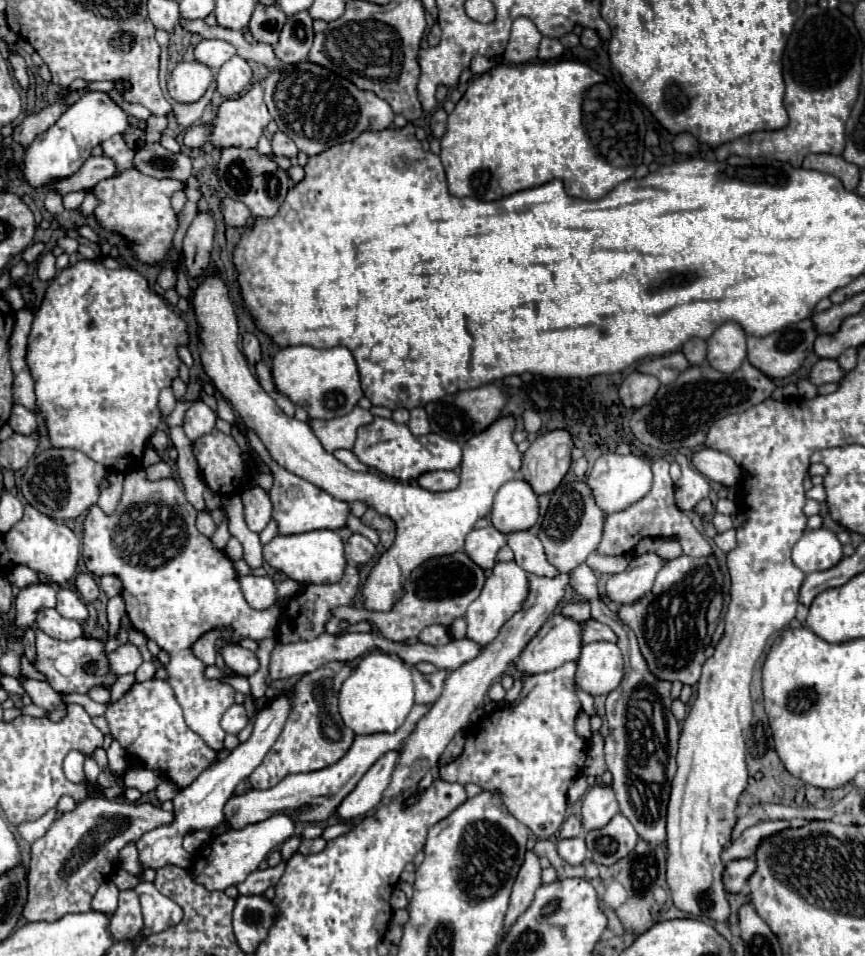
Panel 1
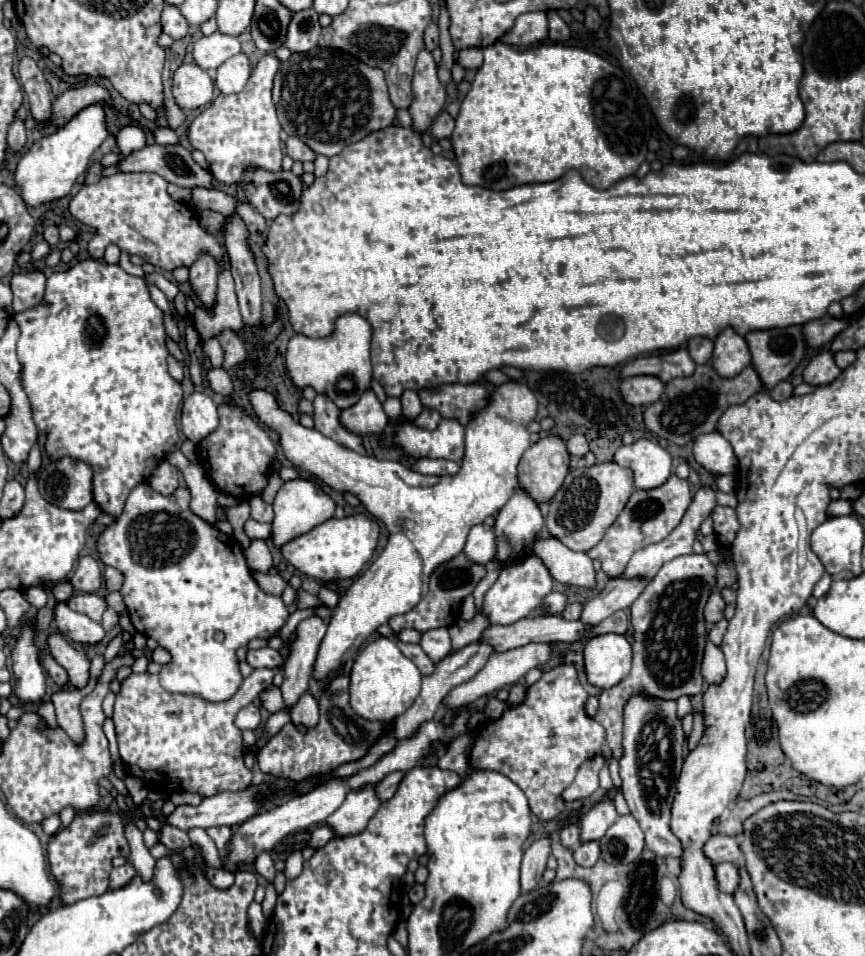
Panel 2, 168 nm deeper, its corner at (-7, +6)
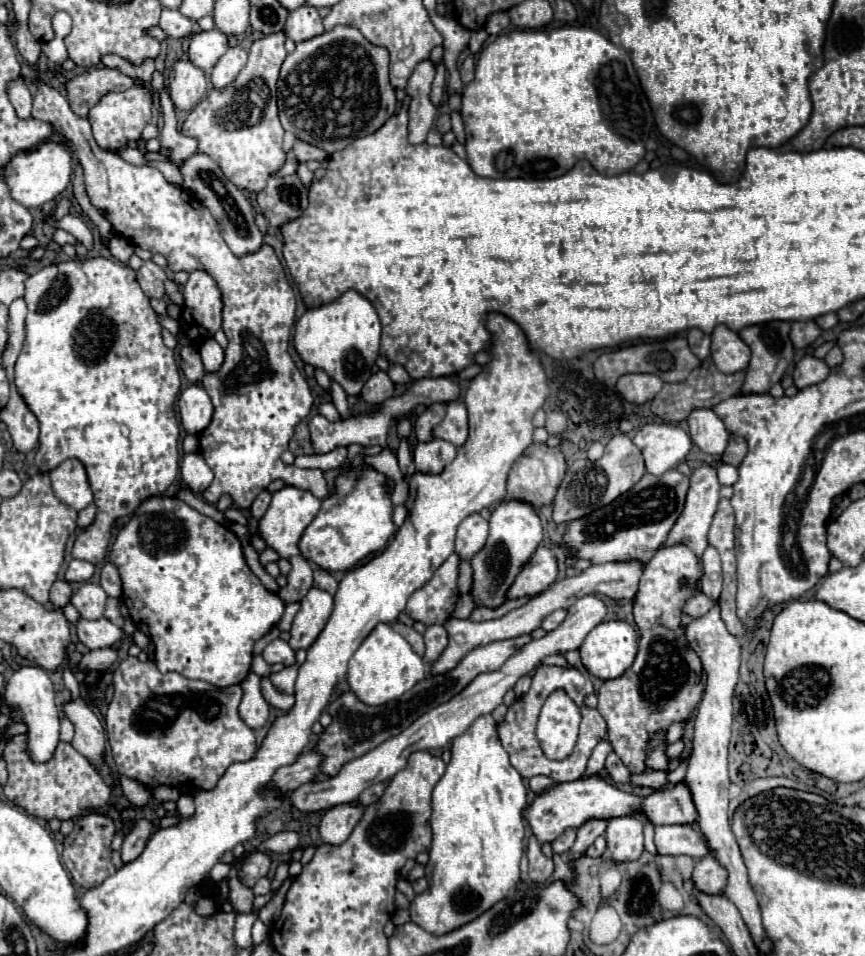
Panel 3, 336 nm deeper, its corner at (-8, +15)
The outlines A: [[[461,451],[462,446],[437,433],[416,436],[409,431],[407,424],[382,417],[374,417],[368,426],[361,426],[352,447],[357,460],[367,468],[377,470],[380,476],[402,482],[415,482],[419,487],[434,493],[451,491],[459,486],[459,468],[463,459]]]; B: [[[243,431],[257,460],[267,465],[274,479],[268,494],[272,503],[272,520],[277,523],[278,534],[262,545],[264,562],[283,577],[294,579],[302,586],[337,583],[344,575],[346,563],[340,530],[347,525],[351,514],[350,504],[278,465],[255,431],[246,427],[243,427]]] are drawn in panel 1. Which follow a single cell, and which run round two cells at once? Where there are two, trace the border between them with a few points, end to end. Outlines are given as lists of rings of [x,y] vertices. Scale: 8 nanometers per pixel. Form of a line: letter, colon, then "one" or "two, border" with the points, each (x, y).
A: two, border (458, 471), (455, 469), (431, 470), (421, 474), (415, 481)
B: two, border (339, 532), (323, 528), (292, 534), (278, 534)

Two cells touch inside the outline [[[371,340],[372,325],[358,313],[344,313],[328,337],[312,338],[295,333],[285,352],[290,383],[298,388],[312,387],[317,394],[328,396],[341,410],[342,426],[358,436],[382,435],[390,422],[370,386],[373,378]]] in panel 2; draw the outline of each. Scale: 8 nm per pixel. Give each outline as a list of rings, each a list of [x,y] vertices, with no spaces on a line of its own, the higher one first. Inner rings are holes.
[[[358,313],[340,315],[328,337],[312,338],[295,333],[285,352],[288,379],[298,388],[309,386],[317,394],[328,396],[340,410],[352,407],[364,392],[371,389],[371,340],[372,325]]]
[[[368,389],[356,404],[341,410],[340,422],[347,431],[358,436],[383,434],[390,420],[374,393],[372,389]]]

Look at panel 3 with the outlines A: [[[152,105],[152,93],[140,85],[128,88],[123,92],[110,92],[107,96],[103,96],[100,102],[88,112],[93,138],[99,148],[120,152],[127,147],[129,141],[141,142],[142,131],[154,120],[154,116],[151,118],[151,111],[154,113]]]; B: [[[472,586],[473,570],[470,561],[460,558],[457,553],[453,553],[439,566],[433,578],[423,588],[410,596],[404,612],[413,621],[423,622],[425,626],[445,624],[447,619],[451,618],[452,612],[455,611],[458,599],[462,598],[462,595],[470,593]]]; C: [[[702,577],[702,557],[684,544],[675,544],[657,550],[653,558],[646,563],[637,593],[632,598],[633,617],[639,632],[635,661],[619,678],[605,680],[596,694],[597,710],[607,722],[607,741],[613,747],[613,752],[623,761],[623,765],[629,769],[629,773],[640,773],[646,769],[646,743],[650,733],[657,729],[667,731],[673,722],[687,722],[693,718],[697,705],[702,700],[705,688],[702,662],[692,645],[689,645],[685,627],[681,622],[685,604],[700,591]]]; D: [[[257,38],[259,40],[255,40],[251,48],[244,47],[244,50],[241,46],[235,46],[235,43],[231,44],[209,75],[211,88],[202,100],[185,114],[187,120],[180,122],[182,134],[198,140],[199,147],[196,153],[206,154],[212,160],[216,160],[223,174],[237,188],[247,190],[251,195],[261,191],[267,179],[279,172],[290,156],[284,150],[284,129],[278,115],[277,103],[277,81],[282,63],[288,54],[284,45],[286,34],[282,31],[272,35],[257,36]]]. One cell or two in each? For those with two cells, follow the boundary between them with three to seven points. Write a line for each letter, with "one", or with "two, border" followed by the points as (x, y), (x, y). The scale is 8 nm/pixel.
A: one
B: two, border (462, 559), (459, 563), (457, 579), (457, 588), (462, 594)
C: one
D: two, border (247, 48), (245, 65), (236, 78), (223, 87), (211, 87)

